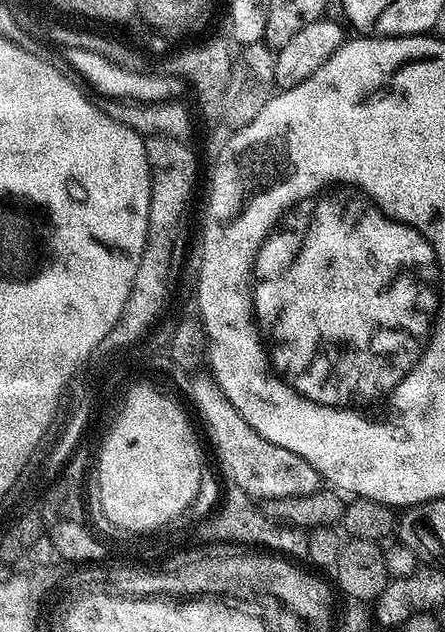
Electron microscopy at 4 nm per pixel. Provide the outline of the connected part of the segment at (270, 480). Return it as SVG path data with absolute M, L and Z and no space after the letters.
M201 383L196 393L197 404L214 430L215 441L219 443L226 470L235 476L238 483L273 496L279 494L282 498L307 496L323 487L321 474L307 460L300 458L300 454L292 454L292 450L284 450L284 446L276 446L256 434L232 404L222 400L214 388L209 387L207 383Z

